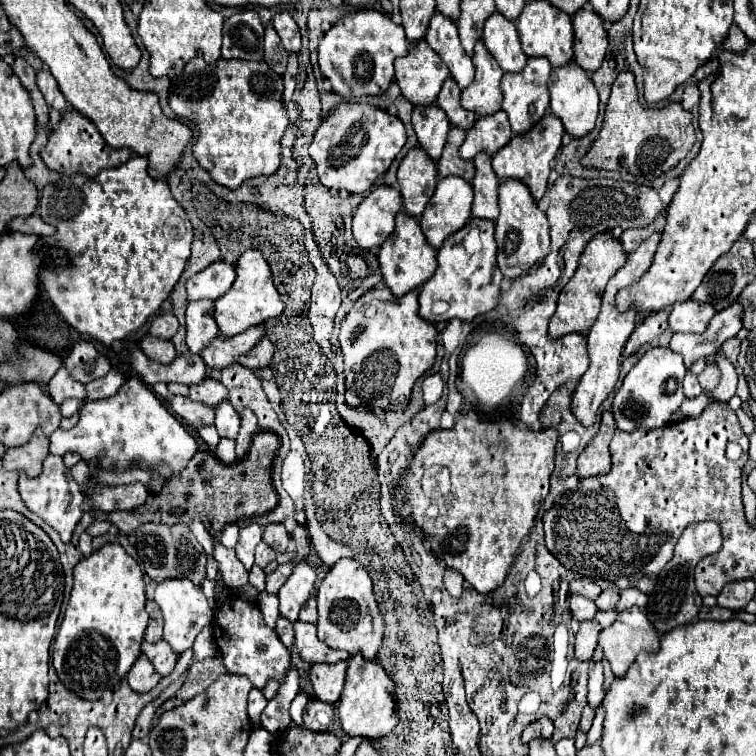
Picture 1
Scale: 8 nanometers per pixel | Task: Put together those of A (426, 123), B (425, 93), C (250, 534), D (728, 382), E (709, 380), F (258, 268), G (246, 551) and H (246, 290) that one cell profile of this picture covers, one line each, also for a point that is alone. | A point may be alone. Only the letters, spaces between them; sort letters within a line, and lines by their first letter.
A
B
C G
D
E
F H

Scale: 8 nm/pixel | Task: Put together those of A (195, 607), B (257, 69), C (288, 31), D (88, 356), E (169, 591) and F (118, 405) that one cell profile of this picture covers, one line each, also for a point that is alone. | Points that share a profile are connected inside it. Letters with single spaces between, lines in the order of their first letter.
A E
B
C
D
F

